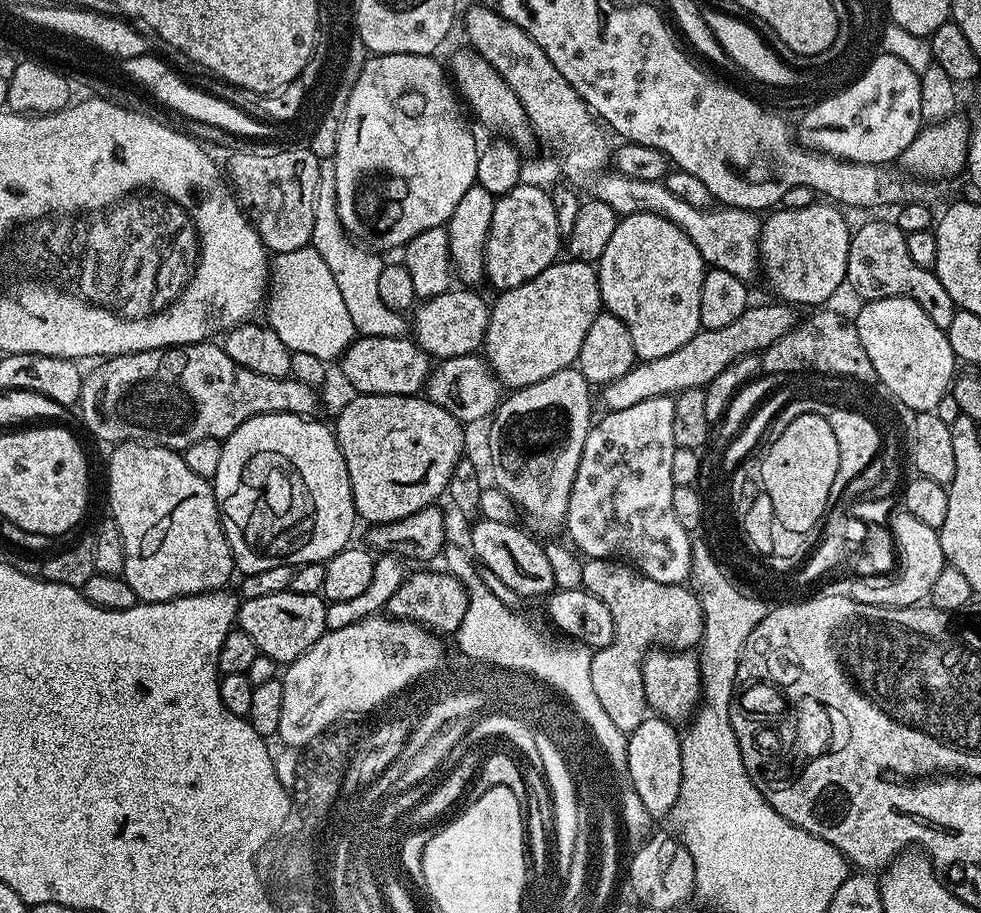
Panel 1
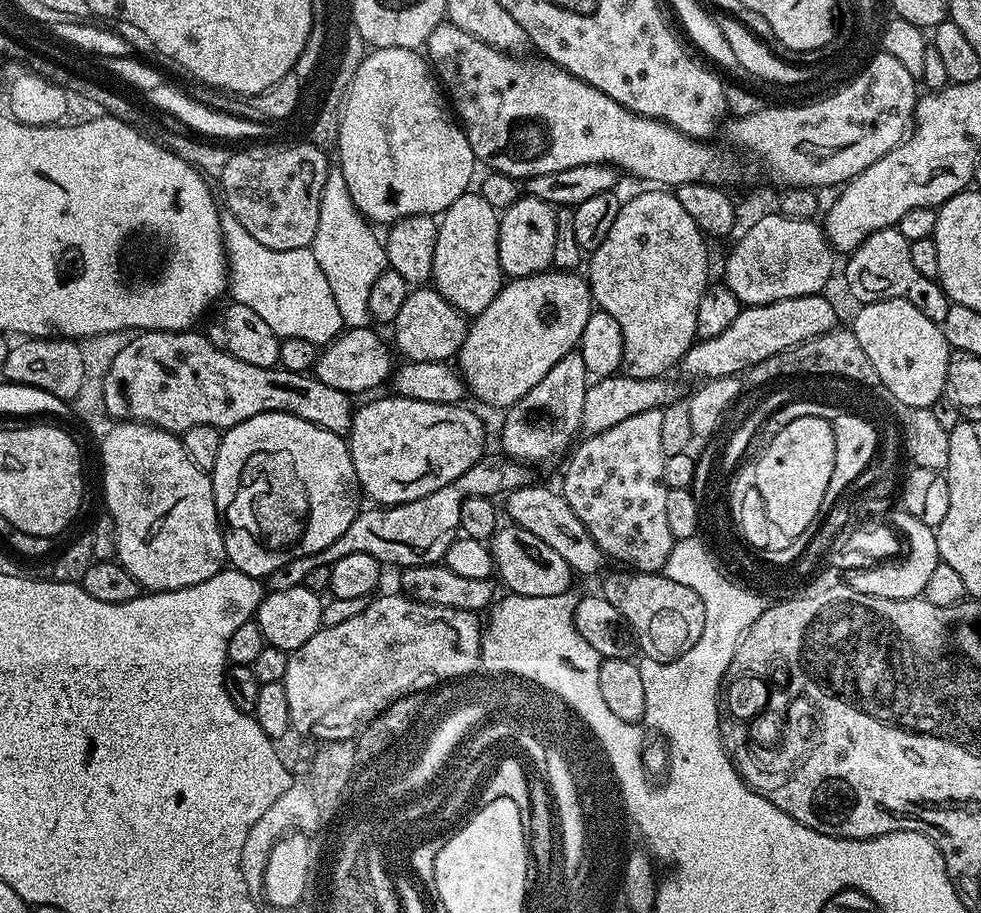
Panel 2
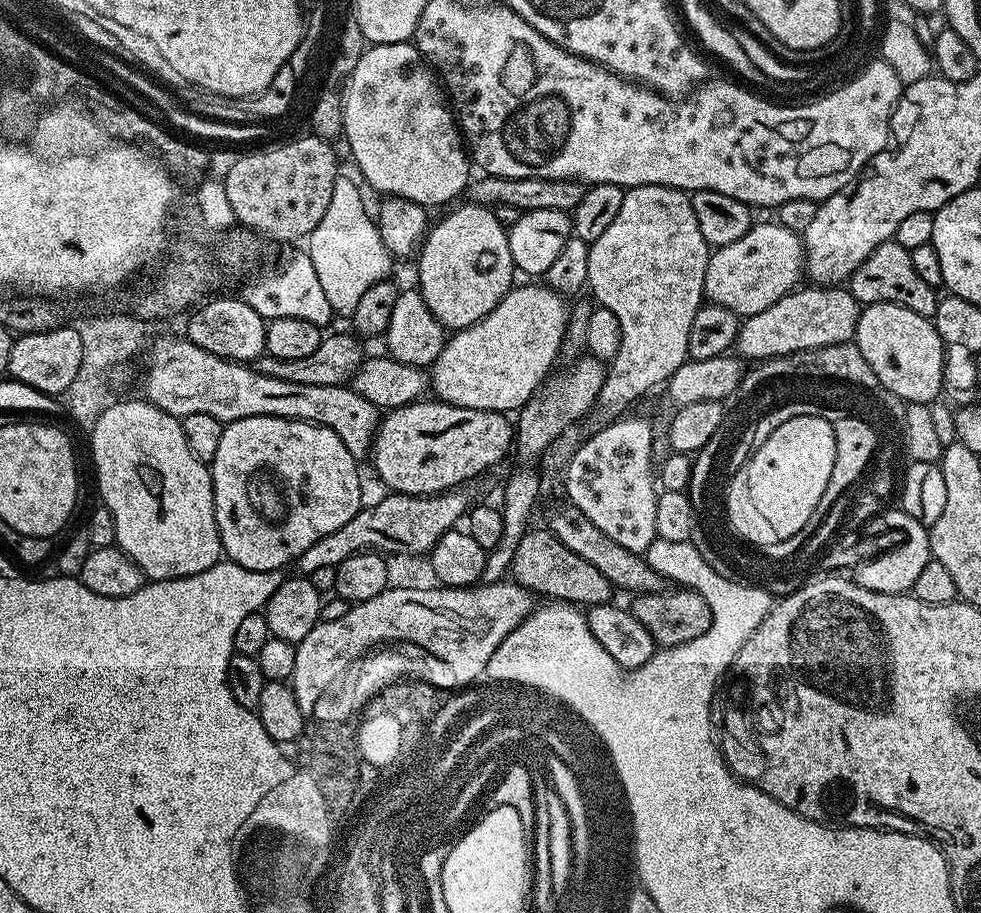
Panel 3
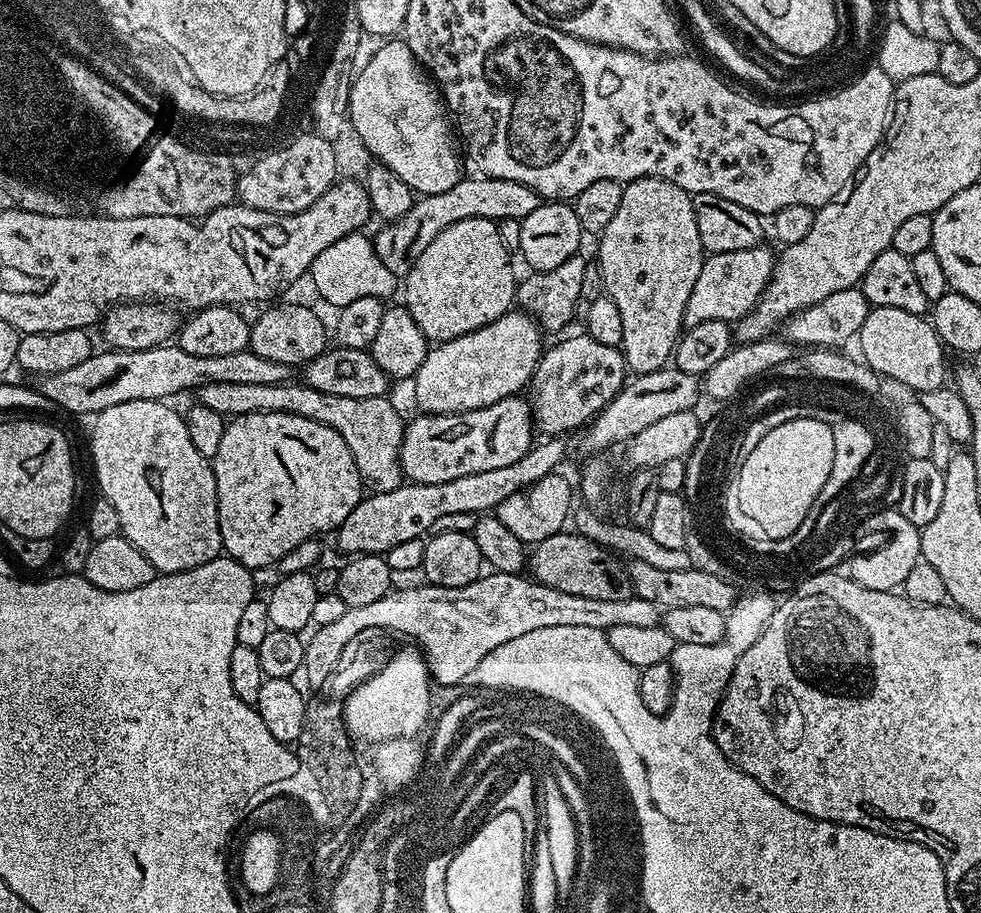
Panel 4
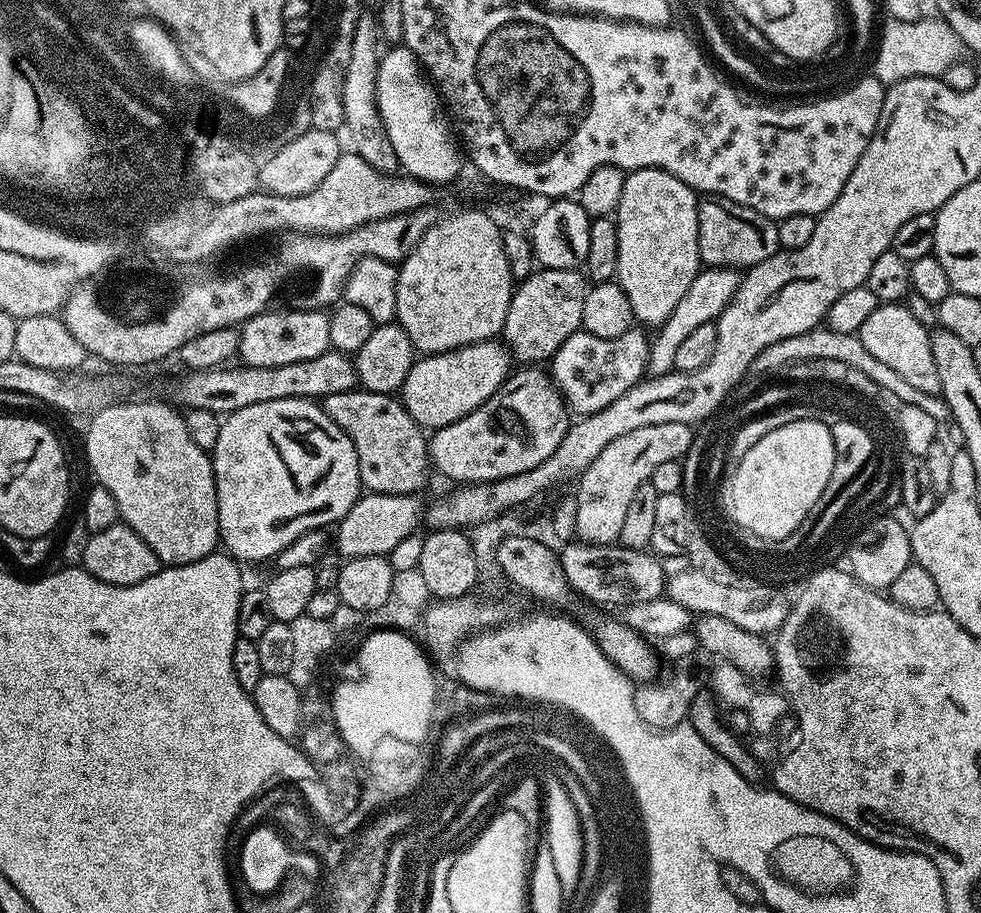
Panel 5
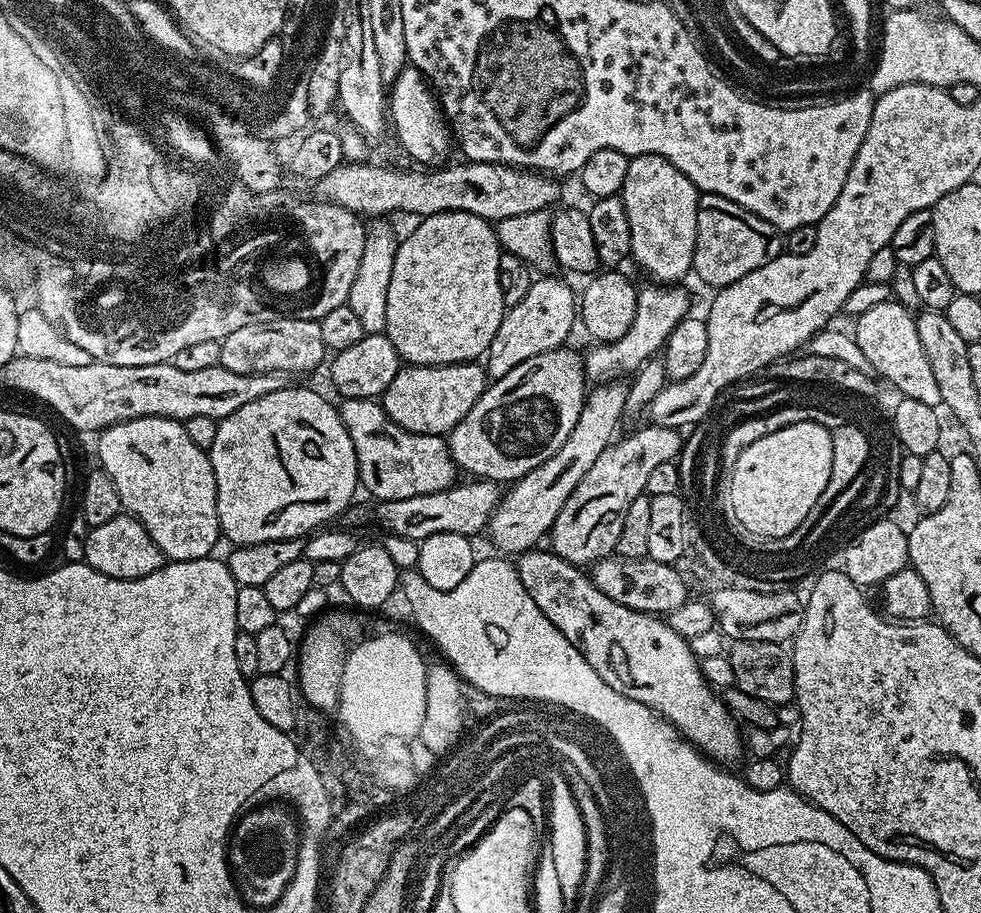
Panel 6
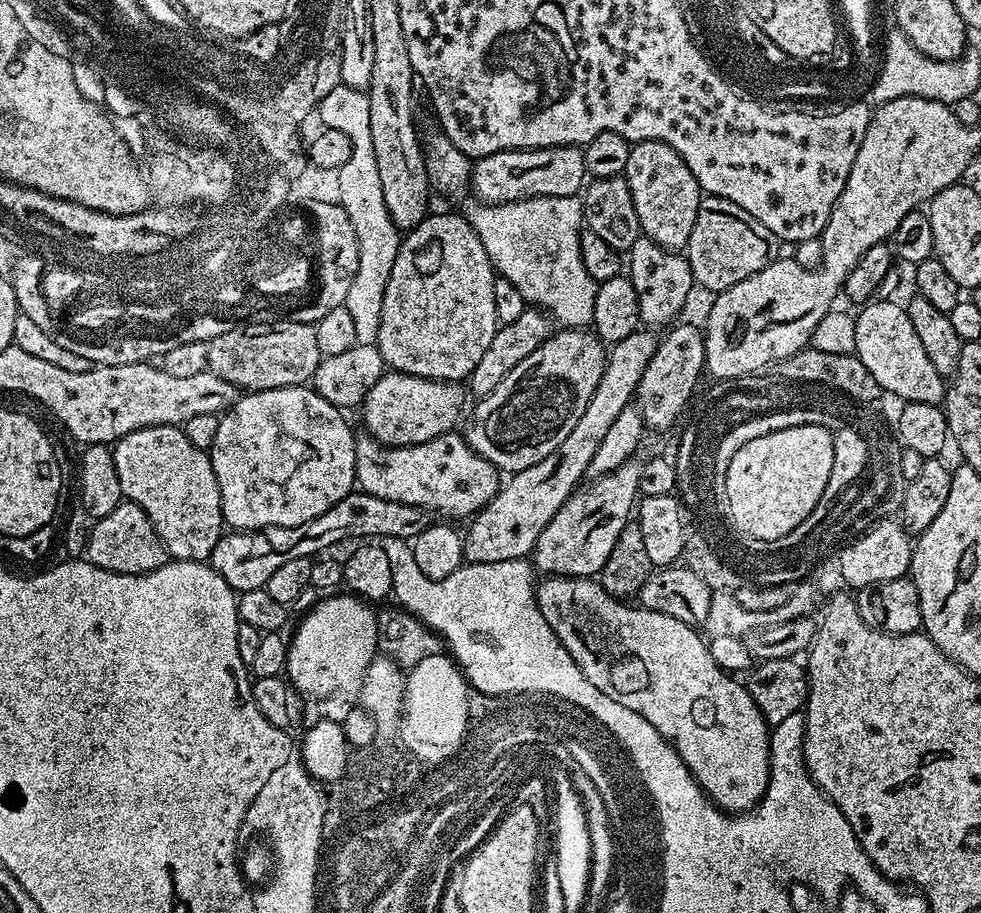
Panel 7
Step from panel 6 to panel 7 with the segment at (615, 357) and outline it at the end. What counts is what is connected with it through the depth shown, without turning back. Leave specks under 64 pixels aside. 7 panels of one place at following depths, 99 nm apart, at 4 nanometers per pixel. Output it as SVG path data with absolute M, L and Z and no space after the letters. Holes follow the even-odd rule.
M641 235L626 254L626 275L632 281L634 294L638 294L638 314L641 325L657 330L663 324L671 325L676 315L688 304L694 281L687 255L658 246L648 236Z

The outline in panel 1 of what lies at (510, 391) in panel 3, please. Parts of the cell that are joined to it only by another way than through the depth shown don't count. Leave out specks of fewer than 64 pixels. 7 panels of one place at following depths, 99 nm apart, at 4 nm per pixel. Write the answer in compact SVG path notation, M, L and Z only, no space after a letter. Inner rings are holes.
M571 258L561 259L530 282L505 288L497 296L488 310L482 355L508 390L542 382L558 370L573 367L594 318L602 311L595 267Z

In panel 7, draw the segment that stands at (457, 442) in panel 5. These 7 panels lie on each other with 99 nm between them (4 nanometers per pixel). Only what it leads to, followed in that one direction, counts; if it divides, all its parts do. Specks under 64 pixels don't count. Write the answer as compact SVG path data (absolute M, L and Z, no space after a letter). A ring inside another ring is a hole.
M556 330L530 358L522 358L490 395L477 399L476 409L468 420L468 429L462 435L486 462L490 462L501 473L511 474L526 470L526 466L534 466L534 462L542 462L546 454L558 450L558 446L574 430L578 418L586 411L586 402L590 402L590 394L594 394L594 386L598 386L598 378L602 378L602 370L606 359L606 348L591 331L588 330Z

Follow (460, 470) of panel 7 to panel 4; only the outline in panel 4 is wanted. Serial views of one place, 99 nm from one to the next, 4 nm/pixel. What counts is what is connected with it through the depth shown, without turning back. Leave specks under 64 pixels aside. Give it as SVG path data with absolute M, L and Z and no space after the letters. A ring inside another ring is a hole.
M214 382L213 384L203 384L198 389L199 403L210 406L210 410L218 410L225 418L235 418L254 414L255 412L285 412L294 414L302 418L317 420L323 424L329 424L334 430L342 434L346 446L350 446L350 454L354 458L354 466L358 466L358 474L365 485L373 493L392 491L400 486L405 479L404 471L400 469L400 447L404 437L406 427L405 417L400 417L396 413L394 405L388 401L387 395L378 398L338 398L334 394L322 394L314 390L304 382L285 382L274 386L236 386L234 382Z

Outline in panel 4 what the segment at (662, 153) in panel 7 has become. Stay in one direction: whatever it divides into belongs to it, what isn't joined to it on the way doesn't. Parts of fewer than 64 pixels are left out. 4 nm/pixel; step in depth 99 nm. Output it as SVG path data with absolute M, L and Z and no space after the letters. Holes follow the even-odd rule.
M643 176L624 184L622 202L614 213L610 226L599 237L600 260L598 267L607 296L622 313L622 351L629 373L641 376L656 372L673 359L676 342L684 328L686 302L698 270L702 270L706 255L702 238L698 238L698 222L694 218L692 196L686 190L674 186L674 182L657 176Z

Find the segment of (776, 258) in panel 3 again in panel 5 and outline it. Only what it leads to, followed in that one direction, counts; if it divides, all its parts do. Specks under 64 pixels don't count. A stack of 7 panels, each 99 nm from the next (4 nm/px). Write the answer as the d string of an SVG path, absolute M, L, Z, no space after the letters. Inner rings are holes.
M705 267L690 282L690 290L682 294L678 306L674 306L674 314L666 318L666 322L659 325L657 336L651 337L648 345L648 376L665 376L674 371L678 358L678 346L697 328L713 323L726 310L726 306L734 298L742 276L735 268Z

